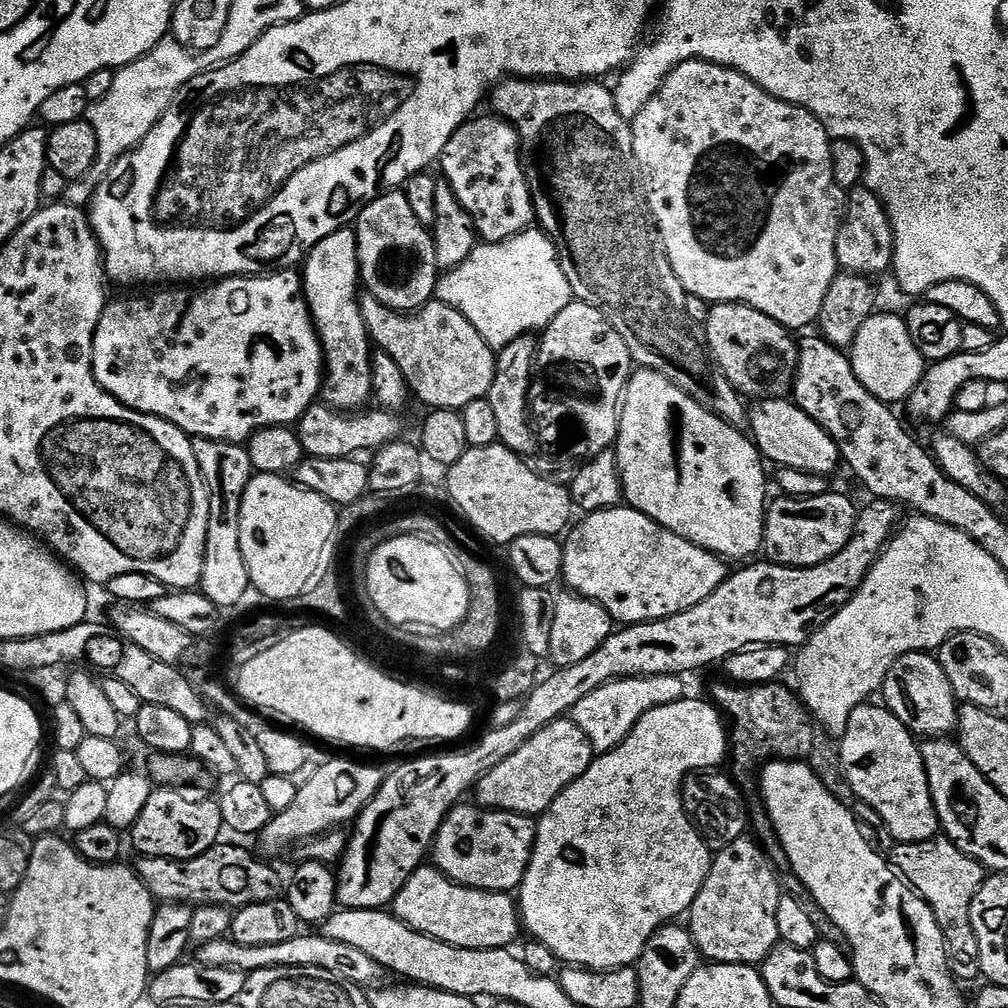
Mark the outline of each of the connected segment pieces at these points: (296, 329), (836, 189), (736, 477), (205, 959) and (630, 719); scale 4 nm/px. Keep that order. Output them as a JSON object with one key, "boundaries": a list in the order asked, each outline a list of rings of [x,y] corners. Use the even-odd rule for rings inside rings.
{"boundaries":[[[[281,270],[263,276],[230,276],[221,278],[215,282],[205,283],[203,286],[164,286],[159,290],[148,290],[145,296],[124,296],[121,300],[109,299],[102,310],[102,318],[96,327],[94,334],[94,346],[92,347],[92,369],[96,375],[96,381],[102,385],[105,392],[109,392],[116,400],[121,400],[123,404],[132,408],[136,412],[144,412],[147,416],[157,416],[163,420],[169,420],[174,426],[178,426],[190,438],[197,440],[221,440],[227,444],[247,445],[252,439],[252,435],[263,428],[275,428],[277,426],[295,425],[310,410],[310,406],[317,403],[318,397],[322,392],[322,381],[324,378],[324,347],[320,345],[320,335],[316,333],[316,324],[312,320],[312,311],[308,308],[308,299],[304,296],[304,282],[301,273],[296,270]]],[[[687,60],[672,70],[654,98],[650,98],[646,106],[642,106],[640,113],[630,123],[634,154],[640,167],[640,175],[644,177],[644,186],[648,189],[648,205],[662,234],[670,266],[674,266],[674,274],[678,274],[678,282],[682,282],[684,291],[689,296],[708,301],[709,305],[745,304],[754,310],[762,310],[762,314],[774,318],[774,322],[789,330],[808,328],[811,324],[813,327],[819,321],[826,290],[830,290],[830,282],[834,282],[838,271],[838,234],[840,227],[844,225],[844,214],[848,207],[845,189],[834,182],[834,166],[830,158],[833,139],[822,126],[822,122],[818,122],[818,118],[814,118],[814,114],[806,109],[774,98],[738,70],[705,60]]],[[[649,368],[633,371],[632,377],[628,380],[628,386],[624,389],[624,399],[620,409],[620,433],[616,435],[614,449],[617,454],[617,466],[620,470],[623,499],[631,507],[650,517],[655,524],[661,524],[666,530],[686,538],[691,544],[697,544],[700,548],[705,548],[706,551],[713,552],[714,555],[728,562],[733,562],[732,560],[751,561],[755,557],[752,555],[763,549],[764,517],[770,495],[768,496],[768,480],[764,477],[766,464],[760,455],[759,448],[741,429],[733,428],[725,420],[718,418],[713,412],[708,412],[698,402],[694,402],[694,398],[690,398],[681,388],[674,386],[674,382],[670,382],[670,378]]],[[[301,934],[290,938],[290,942],[278,942],[274,946],[242,946],[231,938],[225,938],[201,944],[195,951],[195,959],[206,966],[226,966],[247,973],[267,968],[313,968],[338,974],[338,978],[346,978],[346,982],[361,986],[375,985],[379,981],[376,979],[382,976],[381,966],[374,962],[374,958],[369,958],[364,951],[357,950],[347,942],[334,942],[323,934]]],[[[630,676],[626,680],[611,680],[606,686],[594,690],[594,694],[582,698],[582,702],[572,708],[570,719],[586,738],[590,738],[593,753],[609,752],[630,735],[642,714],[685,699],[684,682],[678,676]]]]}

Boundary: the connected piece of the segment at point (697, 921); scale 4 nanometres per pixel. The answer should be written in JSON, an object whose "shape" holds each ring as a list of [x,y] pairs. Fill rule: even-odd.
{"shape":[[[755,839],[735,840],[713,855],[706,882],[702,882],[698,898],[694,898],[686,913],[686,927],[705,961],[763,965],[764,959],[780,943],[778,902],[782,889],[776,879],[776,869]]]}

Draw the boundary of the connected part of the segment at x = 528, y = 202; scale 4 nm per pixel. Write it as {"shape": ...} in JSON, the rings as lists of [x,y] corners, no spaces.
{"shape":[[[495,114],[487,115],[469,118],[453,134],[446,142],[438,168],[444,171],[443,179],[451,185],[458,202],[472,216],[479,239],[497,244],[533,227],[536,207],[528,185],[526,156],[515,126]]]}

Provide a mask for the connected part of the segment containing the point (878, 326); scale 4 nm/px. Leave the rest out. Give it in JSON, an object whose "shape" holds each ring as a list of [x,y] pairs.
{"shape":[[[883,310],[873,312],[870,318],[866,318],[866,322],[862,322],[862,330],[858,330],[858,338],[854,338],[850,349],[850,359],[858,382],[862,382],[862,386],[866,386],[866,390],[870,390],[874,398],[889,406],[896,406],[899,400],[900,403],[907,401],[922,382],[926,371],[924,355],[920,353],[918,346],[914,346],[914,338],[910,338],[907,319],[903,315],[895,316],[894,313]]]}

